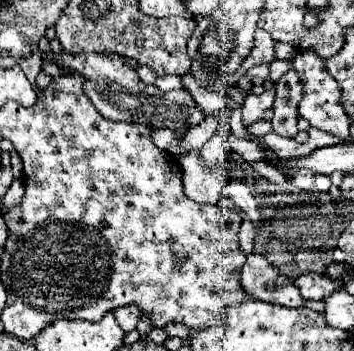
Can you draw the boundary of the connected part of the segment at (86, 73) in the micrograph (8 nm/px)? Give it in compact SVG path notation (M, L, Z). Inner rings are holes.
M42 52L44 58L50 58L60 68L76 70L84 76L84 92L96 106L96 110L110 120L122 120L122 122L136 122L146 124L152 128L182 128L188 130L190 126L196 126L204 120L204 114L198 110L196 102L192 100L188 90L170 90L162 92L156 86L144 84L138 76L138 72L130 66L126 66L124 56L120 54L96 54L96 52L82 52L82 54L68 54L68 52Z

